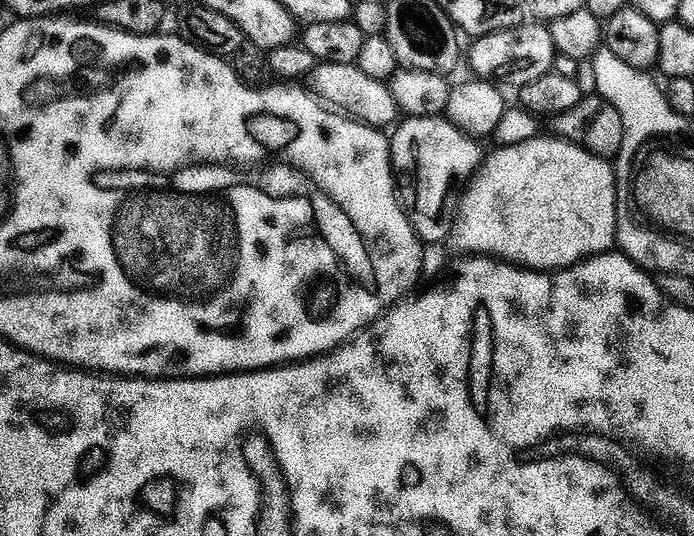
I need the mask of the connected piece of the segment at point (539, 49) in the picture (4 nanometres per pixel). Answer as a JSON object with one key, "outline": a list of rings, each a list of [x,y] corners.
{"outline":[[[525,22],[514,30],[502,30],[489,36],[478,36],[471,41],[472,49],[467,49],[466,64],[473,68],[481,80],[495,82],[497,85],[509,84],[519,90],[538,78],[553,71],[558,55],[552,33],[543,23]]]}

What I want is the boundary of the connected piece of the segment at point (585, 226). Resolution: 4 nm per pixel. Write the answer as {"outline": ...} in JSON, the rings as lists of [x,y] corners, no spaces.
{"outline":[[[540,134],[535,140],[509,143],[508,148],[498,149],[494,158],[480,170],[474,180],[476,185],[469,190],[460,212],[460,220],[464,223],[460,228],[460,244],[472,251],[469,253],[487,254],[521,268],[552,274],[581,260],[611,253],[617,247],[618,205],[613,165],[599,160],[574,142],[555,139]]]}

